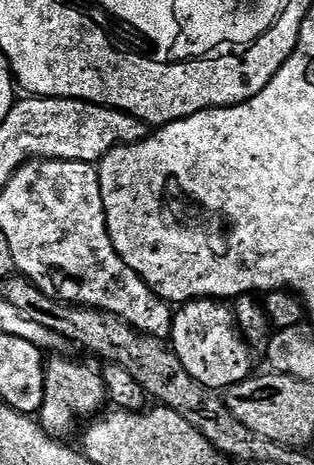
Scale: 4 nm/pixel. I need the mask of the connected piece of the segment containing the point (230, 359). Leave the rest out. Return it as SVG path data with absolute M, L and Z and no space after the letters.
M193 299L180 304L173 317L171 350L177 354L183 369L204 387L224 389L250 378L254 370L254 352L237 328L232 306L216 299Z

